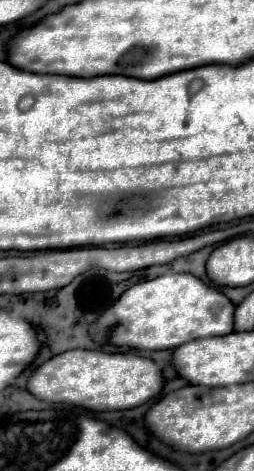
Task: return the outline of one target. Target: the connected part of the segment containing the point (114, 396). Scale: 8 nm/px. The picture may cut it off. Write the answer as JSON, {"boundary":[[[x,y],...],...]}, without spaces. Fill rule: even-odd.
{"boundary":[[[80,348],[52,356],[48,362],[38,366],[28,380],[28,390],[40,400],[82,406],[86,410],[96,412],[136,408],[158,396],[162,388],[164,388],[162,368],[146,356],[102,352],[102,350],[80,350]]]}

